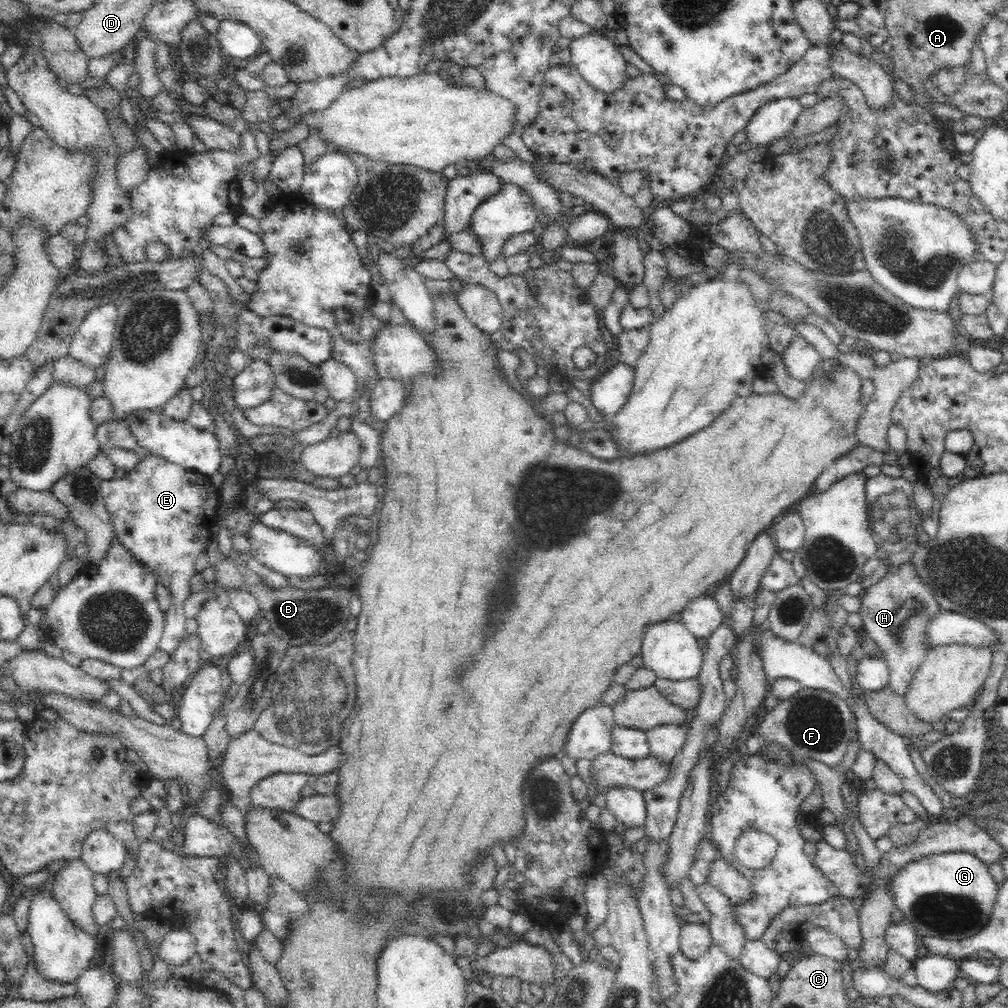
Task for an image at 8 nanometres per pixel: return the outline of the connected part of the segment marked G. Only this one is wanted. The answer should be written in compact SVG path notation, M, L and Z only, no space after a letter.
M966 852L930 855L910 862L890 882L896 909L904 912L905 920L914 925L919 937L945 940L968 939L980 932L990 920L998 890L989 866Z

